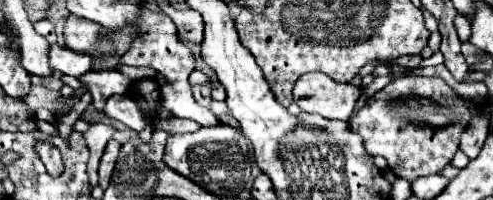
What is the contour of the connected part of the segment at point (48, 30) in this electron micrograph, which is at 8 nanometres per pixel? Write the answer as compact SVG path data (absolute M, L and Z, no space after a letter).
M47 19L37 21L37 23L35 23L35 31L37 31L39 35L43 35L49 43L55 43L55 39L57 39L57 37L55 37L55 27L53 27Z

